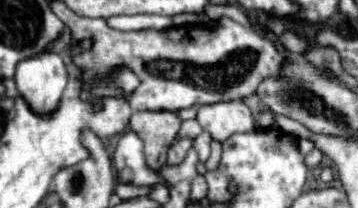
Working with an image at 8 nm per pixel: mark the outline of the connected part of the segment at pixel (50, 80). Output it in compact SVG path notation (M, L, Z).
M44 51L40 57L20 61L16 67L16 87L20 97L38 115L48 115L60 105L60 97L68 85L66 65L60 55Z

